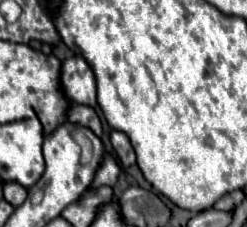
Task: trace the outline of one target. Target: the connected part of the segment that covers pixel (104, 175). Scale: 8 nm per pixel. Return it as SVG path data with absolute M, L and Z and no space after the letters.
M106 154L106 162L102 162L94 182L90 184L90 190L96 190L100 186L114 186L114 182L118 180L118 174L120 174L120 166L116 164L116 160L112 156Z

